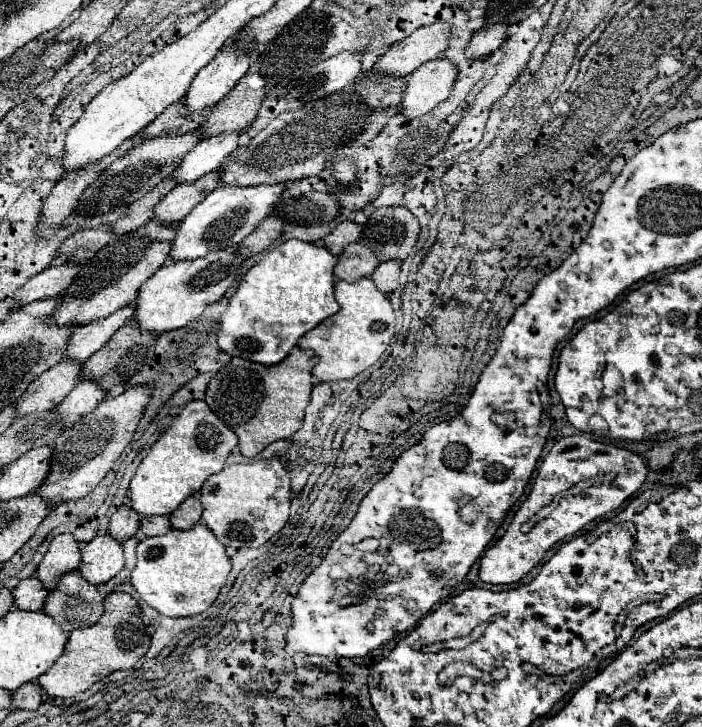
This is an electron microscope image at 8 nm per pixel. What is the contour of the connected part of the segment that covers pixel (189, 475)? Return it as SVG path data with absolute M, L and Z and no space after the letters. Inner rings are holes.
M191 400L173 420L169 430L149 450L129 486L131 508L141 516L171 514L191 494L199 492L211 474L225 468L225 460L237 446L237 436L201 400Z

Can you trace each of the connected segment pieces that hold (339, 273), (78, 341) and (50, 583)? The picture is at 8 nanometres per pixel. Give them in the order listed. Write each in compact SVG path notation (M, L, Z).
M355 242L349 244L339 256L339 262L335 266L335 276L345 282L357 282L359 278L371 276L377 266L379 258L373 254L373 250L361 242Z
M123 306L115 314L109 314L107 318L93 320L85 326L79 326L73 330L69 346L67 346L67 358L85 362L91 358L97 350L101 350L113 332L117 332L123 324L127 324L133 316L133 306Z
M59 534L53 538L35 576L43 582L47 590L53 590L57 588L59 578L67 572L77 570L79 564L81 564L81 554L77 540L71 534Z

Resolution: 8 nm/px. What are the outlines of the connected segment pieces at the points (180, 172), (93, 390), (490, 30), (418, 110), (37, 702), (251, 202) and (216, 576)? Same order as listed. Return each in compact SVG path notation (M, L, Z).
M239 130L239 132L223 132L223 134L201 140L195 146L195 150L191 150L183 158L179 168L173 172L175 180L179 184L193 182L193 180L217 170L229 158L229 154L239 148L241 134L243 134L243 130Z
M83 380L57 406L57 414L63 420L63 424L75 424L85 414L89 414L105 396L107 396L107 392L103 388L99 388L97 382Z
M499 24L499 26L485 26L479 32L475 32L475 36L469 42L467 48L467 58L477 58L477 56L489 56L493 54L503 42L505 42L505 32L507 32L507 24Z
M435 58L409 74L407 90L403 94L403 114L407 120L419 118L447 100L457 80L459 68L449 58Z
M29 682L21 686L21 690L13 692L13 708L37 710L43 704L43 700L47 700L47 692L37 682Z
M291 182L257 184L257 186L219 186L191 214L177 226L177 236L171 250L171 260L201 258L211 250L233 248L247 238L275 208L277 198L289 188Z
M197 522L191 530L169 530L159 538L145 538L137 546L137 566L131 574L131 584L139 596L163 616L195 616L207 610L225 586L231 572L231 560L225 546L213 532Z

